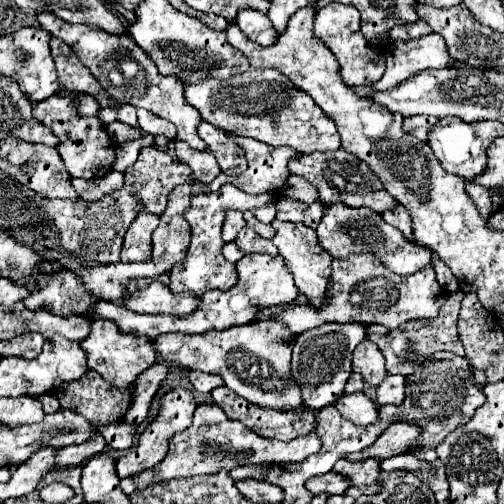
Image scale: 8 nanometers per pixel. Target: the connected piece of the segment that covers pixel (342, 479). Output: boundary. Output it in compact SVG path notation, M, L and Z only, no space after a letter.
M328 472L324 476L316 476L308 482L308 488L314 494L344 494L350 488L350 480L346 476L338 476L336 472Z

